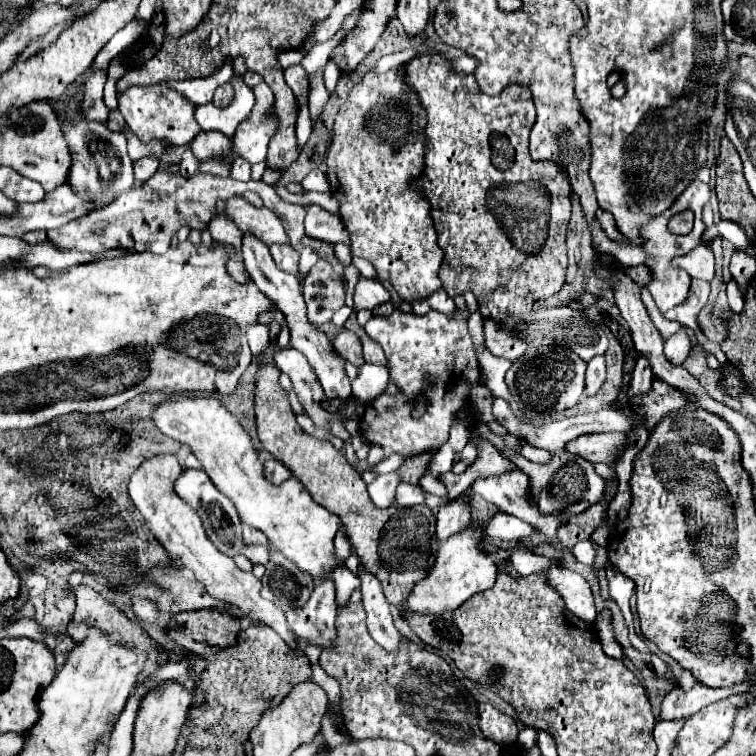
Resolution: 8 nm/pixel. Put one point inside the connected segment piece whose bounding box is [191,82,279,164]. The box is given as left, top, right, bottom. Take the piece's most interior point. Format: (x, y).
(250, 142)

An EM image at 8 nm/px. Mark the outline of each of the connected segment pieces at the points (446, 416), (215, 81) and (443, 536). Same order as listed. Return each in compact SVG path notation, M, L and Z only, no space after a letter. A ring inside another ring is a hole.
M467 308L457 310L455 318L449 318L437 310L429 310L425 316L395 310L391 316L369 318L365 332L383 346L389 360L391 382L401 388L397 398L381 394L369 404L361 420L361 430L369 444L383 446L387 454L401 452L405 456L415 456L425 450L433 452L447 442L453 420L461 420L467 426L471 420L471 428L475 426L475 410L471 404L465 406L463 398L469 398L471 384L481 380L481 366L467 330L467 318ZM425 374L429 374L431 380L425 380ZM419 396L429 402L429 408L423 418L413 418L411 408Z
M225 62L223 68L217 70L215 74L211 74L209 78L191 78L191 80L183 80L183 82L169 82L169 86L179 90L179 94L185 94L185 98L191 98L191 102L195 102L195 104L209 104L215 88L229 82L231 76L233 76L233 64Z
M465 496L449 500L437 512L437 540L447 540L471 520L471 504Z

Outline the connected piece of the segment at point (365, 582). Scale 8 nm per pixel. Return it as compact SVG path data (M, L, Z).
M359 562L357 578L361 580L363 606L367 612L367 628L369 628L371 638L385 650L395 650L395 646L401 640L401 634L393 624L391 606L381 590L381 582L377 580L377 576L367 572L361 562Z

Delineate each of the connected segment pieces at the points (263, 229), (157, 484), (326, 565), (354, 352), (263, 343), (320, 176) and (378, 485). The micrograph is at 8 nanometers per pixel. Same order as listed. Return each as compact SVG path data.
M229 198L225 206L227 218L231 218L237 228L245 234L255 234L271 244L289 244L287 234L279 222L279 218L269 208L255 208L245 198Z
M173 454L151 456L133 472L129 480L129 496L137 506L137 510L143 514L143 518L147 520L149 530L163 544L163 548L167 550L167 554L171 554L175 562L193 572L193 576L207 588L209 594L227 600L235 608L243 610L243 614L239 614L241 618L249 616L253 622L267 622L267 626L271 626L291 648L295 648L297 646L295 634L289 630L285 614L273 602L261 596L261 580L255 578L253 572L243 572L241 568L237 568L233 558L221 554L209 540L199 514L177 496L175 482L181 476L181 472L183 468Z
M185 396L179 400L163 400L153 408L153 422L165 436L191 450L185 460L185 468L201 468L201 462L213 484L231 498L241 522L249 524L243 528L247 544L265 546L269 538L277 550L281 550L297 568L313 576L313 580L327 578L327 574L331 574L337 566L333 538L339 528L339 516L319 506L297 478L289 478L279 486L271 484L263 476L263 462L253 446L253 438L243 430L237 416L231 414L217 398Z
M349 330L339 332L333 340L333 346L347 362L351 362L355 366L365 364L365 358L363 358L363 352L361 352L361 340L353 332L349 332Z
M259 324L259 326L253 326L247 330L247 336L249 336L249 346L251 346L251 354L253 358L259 358L267 348L269 348L269 324Z
M319 168L311 170L311 172L301 180L301 186L303 186L305 192L311 192L311 190L315 190L315 192L327 192L327 190L329 190L327 176L325 176L325 172L321 172Z
M391 472L391 474L385 474L385 476L379 476L375 478L367 490L369 490L369 496L371 500L375 502L375 506L391 506L395 504L395 488L401 484L401 476L397 472Z

